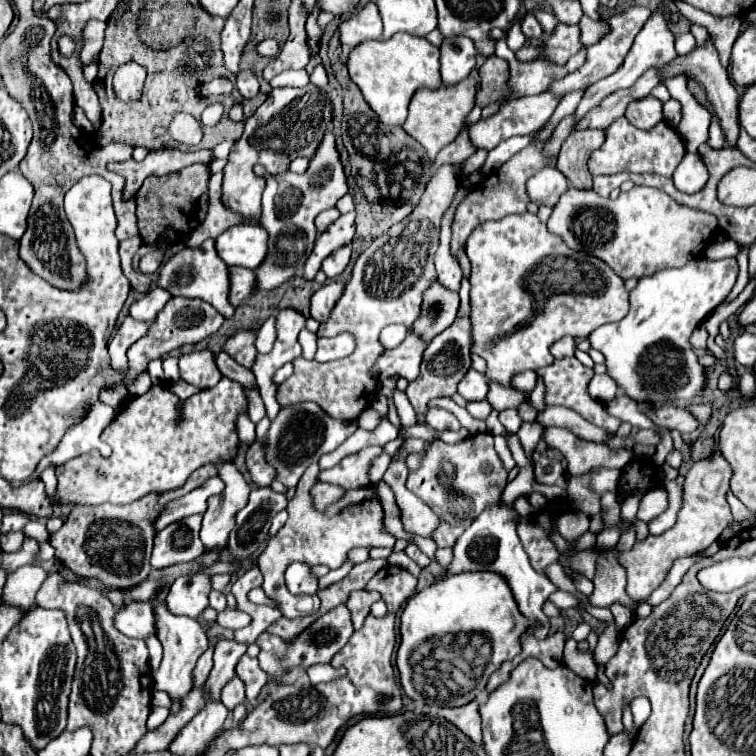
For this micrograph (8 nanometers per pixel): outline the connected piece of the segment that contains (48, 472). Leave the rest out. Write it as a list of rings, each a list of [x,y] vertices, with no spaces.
[[[51,465],[51,467],[47,467],[43,473],[40,475],[40,479],[45,484],[45,492],[47,493],[47,496],[53,500],[55,503],[54,493],[56,491],[57,486],[57,479],[55,475],[55,467]]]

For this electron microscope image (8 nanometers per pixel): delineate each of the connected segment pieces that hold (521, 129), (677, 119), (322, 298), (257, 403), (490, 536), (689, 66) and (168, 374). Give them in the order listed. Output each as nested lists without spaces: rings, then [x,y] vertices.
[[[541,93],[541,95],[533,95],[533,97],[511,99],[505,105],[501,105],[501,109],[495,115],[491,115],[487,119],[479,119],[477,123],[471,125],[471,129],[469,129],[471,143],[475,147],[497,147],[501,141],[505,141],[509,137],[529,135],[535,129],[539,129],[543,123],[549,121],[549,117],[553,115],[559,101],[561,101],[559,95],[553,95],[553,93]]]
[[[671,99],[663,105],[663,115],[665,115],[665,121],[673,127],[677,127],[681,123],[681,103],[677,99]]]
[[[327,281],[325,285],[321,285],[311,295],[311,317],[317,319],[319,323],[325,323],[329,319],[329,313],[331,313],[341,291],[343,291],[341,281]]]
[[[247,389],[247,397],[251,397],[251,405],[249,405],[249,419],[253,423],[259,423],[265,417],[265,405],[261,401],[261,395],[255,389]]]
[[[497,501],[497,503],[487,505],[487,509],[471,523],[471,527],[465,529],[465,533],[455,541],[453,559],[447,565],[447,575],[455,575],[455,573],[463,573],[463,571],[495,571],[495,573],[501,573],[511,587],[515,601],[519,603],[521,613],[527,615],[529,619],[541,621],[541,627],[529,629],[527,635],[533,635],[537,639],[545,639],[549,633],[549,619],[541,611],[541,605],[559,587],[555,583],[551,583],[551,579],[547,575],[543,575],[531,567],[529,557],[523,551],[523,545],[517,537],[519,519],[521,519],[521,515],[513,507],[513,503],[507,505],[503,501]]]
[[[707,43],[703,47],[697,47],[695,51],[691,51],[687,57],[677,57],[675,59],[675,65],[671,65],[671,69],[667,69],[665,73],[685,73],[687,77],[695,77],[697,81],[703,83],[703,87],[707,89],[707,95],[719,115],[719,121],[721,121],[721,127],[727,135],[727,141],[731,145],[735,145],[737,137],[739,137],[739,95],[733,87],[733,83],[729,81],[729,75],[727,75],[727,69],[721,65],[719,61],[719,55],[717,55],[717,49],[713,47],[713,43]]]
[[[164,357],[162,361],[162,367],[164,371],[164,377],[166,380],[178,381],[180,379],[178,358],[176,357]]]

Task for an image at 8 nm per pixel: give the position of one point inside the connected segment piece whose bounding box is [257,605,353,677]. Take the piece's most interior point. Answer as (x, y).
(317, 644)

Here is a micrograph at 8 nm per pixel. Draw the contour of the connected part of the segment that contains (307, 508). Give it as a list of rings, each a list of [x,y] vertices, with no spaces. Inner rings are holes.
[[[317,463],[307,467],[307,473],[303,473],[303,477],[299,479],[295,497],[287,505],[289,517],[285,525],[277,531],[277,535],[273,535],[267,541],[267,547],[259,555],[259,563],[257,563],[265,577],[265,583],[263,583],[265,595],[277,603],[279,611],[287,619],[313,615],[320,607],[317,594],[313,596],[302,594],[302,597],[297,597],[288,591],[283,579],[283,571],[289,563],[301,561],[307,565],[325,565],[333,570],[343,565],[343,561],[347,559],[347,553],[355,547],[393,547],[395,545],[395,539],[383,529],[383,509],[377,503],[377,497],[371,497],[373,489],[355,489],[347,493],[347,497],[343,497],[343,501],[335,505],[337,511],[333,511],[333,515],[327,513],[327,517],[325,513],[311,509],[309,491],[317,479],[317,473],[319,473]]]

